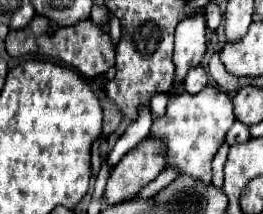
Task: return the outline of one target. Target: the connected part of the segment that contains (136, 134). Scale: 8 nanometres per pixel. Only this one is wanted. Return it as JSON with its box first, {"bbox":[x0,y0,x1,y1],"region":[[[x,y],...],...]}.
{"bbox":[109,104,153,166],"region":[[[145,104],[145,106],[139,108],[137,120],[133,120],[133,122],[127,126],[127,130],[123,132],[123,136],[117,140],[115,148],[111,150],[111,154],[109,154],[111,166],[115,166],[115,164],[123,158],[123,154],[125,154],[127,150],[135,148],[139,142],[143,142],[143,140],[147,138],[149,130],[151,130],[151,122],[153,122],[153,118],[151,118],[151,108],[149,108],[149,104]]]}

